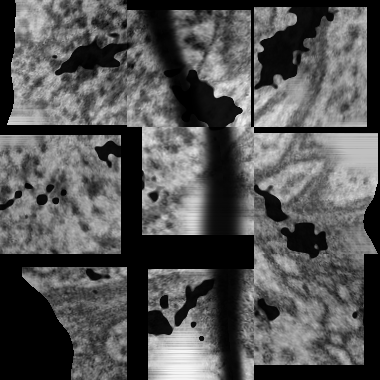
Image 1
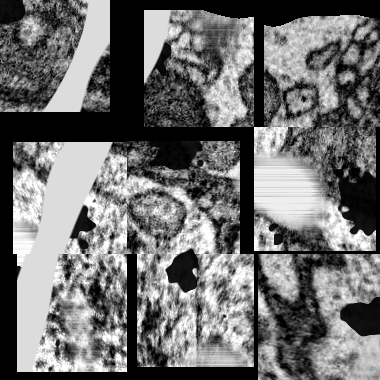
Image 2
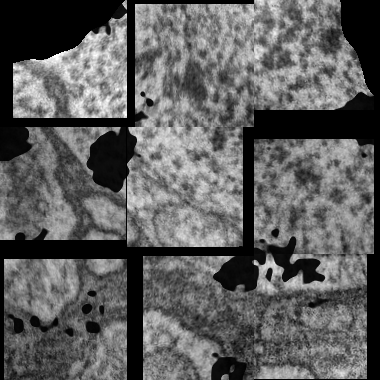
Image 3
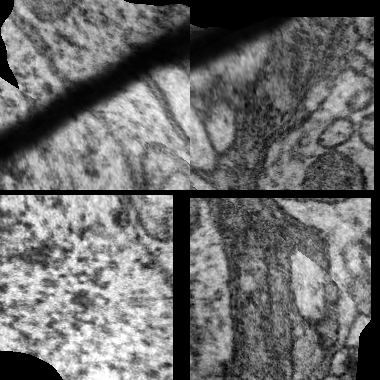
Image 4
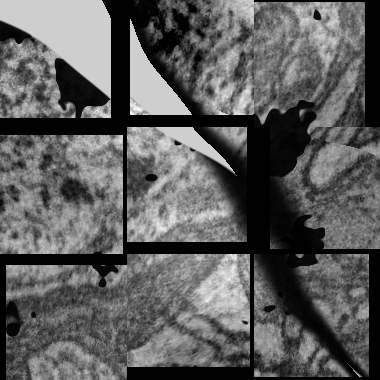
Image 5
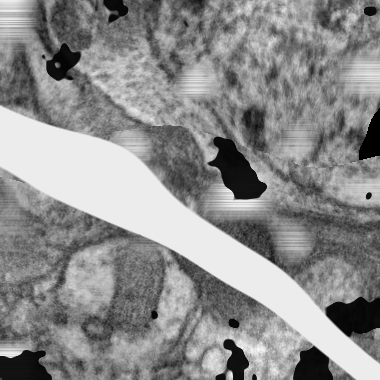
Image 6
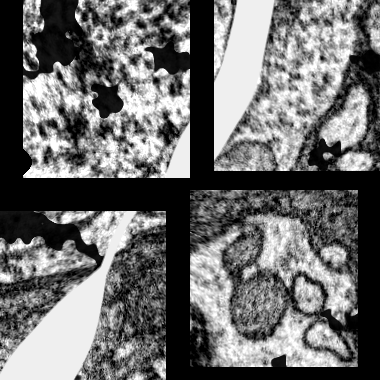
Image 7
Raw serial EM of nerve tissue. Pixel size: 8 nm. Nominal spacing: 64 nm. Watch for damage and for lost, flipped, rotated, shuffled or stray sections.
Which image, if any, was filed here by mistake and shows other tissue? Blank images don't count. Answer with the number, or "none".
none

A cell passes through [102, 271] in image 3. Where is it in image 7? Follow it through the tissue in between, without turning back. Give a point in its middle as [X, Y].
[357, 163]

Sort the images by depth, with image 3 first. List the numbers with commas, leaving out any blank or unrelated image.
3, 4, 7, 2, 1, 6, 5

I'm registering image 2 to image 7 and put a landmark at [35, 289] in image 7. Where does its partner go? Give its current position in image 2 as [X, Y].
[24, 89]

